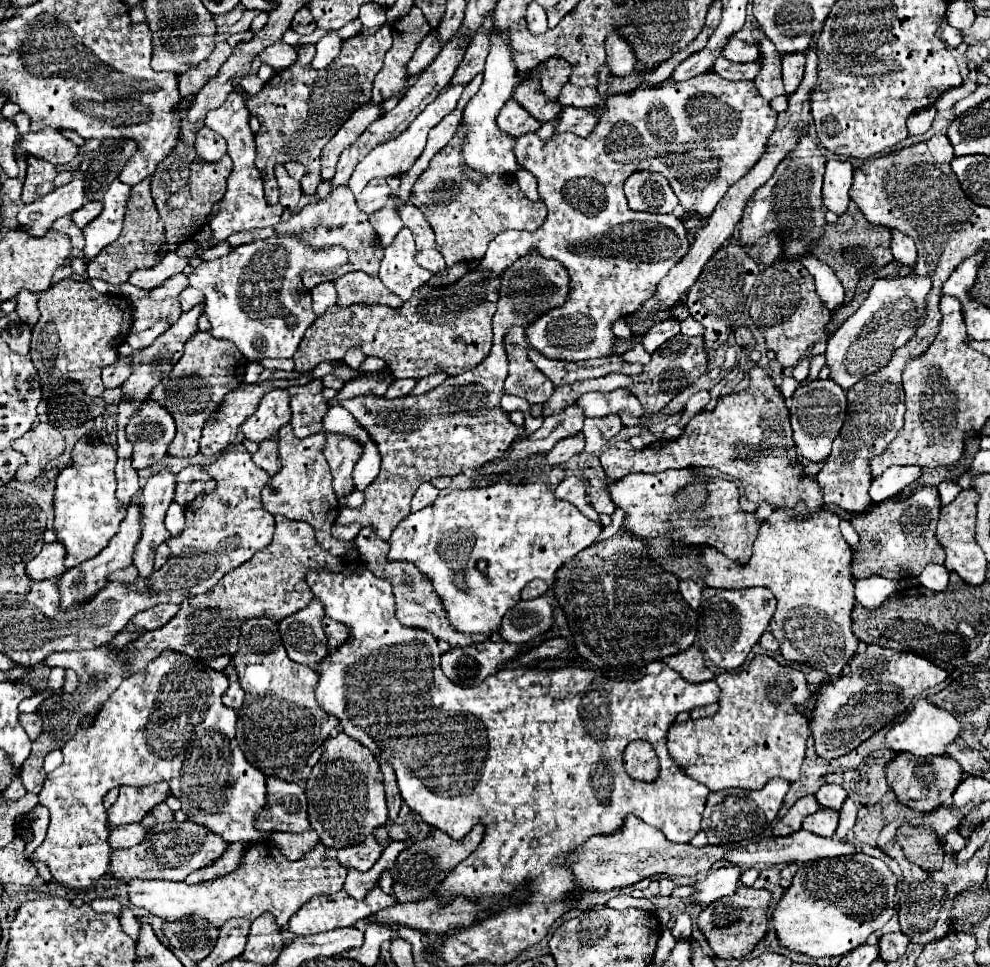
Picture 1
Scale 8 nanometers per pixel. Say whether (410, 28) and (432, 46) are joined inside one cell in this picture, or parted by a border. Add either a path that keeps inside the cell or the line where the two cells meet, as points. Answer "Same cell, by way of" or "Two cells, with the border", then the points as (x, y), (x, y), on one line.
Two cells, with the border (409, 78), (406, 65), (412, 60), (416, 49), (430, 34), (431, 30)

